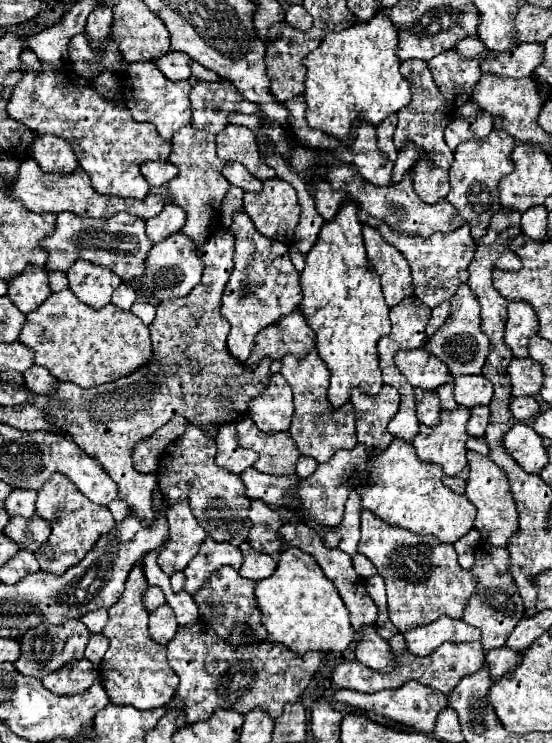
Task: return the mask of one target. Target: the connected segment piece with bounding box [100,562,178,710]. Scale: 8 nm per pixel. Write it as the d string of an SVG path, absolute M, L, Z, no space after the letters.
M142 562L132 568L126 590L120 596L112 608L108 608L108 624L104 626L102 634L110 640L110 648L104 654L104 660L100 662L100 682L104 684L108 698L112 704L130 704L140 710L150 710L168 704L168 700L174 696L178 688L178 676L168 666L168 652L166 646L160 646L150 638L148 632L148 612L144 612L140 596L144 594L144 588L148 588Z

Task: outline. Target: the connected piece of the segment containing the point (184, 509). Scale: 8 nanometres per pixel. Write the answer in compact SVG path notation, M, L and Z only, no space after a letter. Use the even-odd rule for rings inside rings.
M176 502L168 506L170 542L158 554L158 566L170 576L176 570L184 570L188 562L198 554L202 540L206 538L204 528L196 522L188 502Z

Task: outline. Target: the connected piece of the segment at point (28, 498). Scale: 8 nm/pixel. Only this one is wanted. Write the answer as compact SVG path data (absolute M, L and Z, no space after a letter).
M12 490L4 502L4 508L10 516L30 518L30 516L34 516L34 504L36 504L34 490Z

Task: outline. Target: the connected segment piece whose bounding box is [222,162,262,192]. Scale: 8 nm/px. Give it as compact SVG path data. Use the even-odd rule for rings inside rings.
M232 162L232 164L226 164L222 168L226 180L232 184L232 186L238 186L242 188L244 192L260 192L262 188L262 182L258 178L254 178L250 172L246 172L246 168L238 162Z

